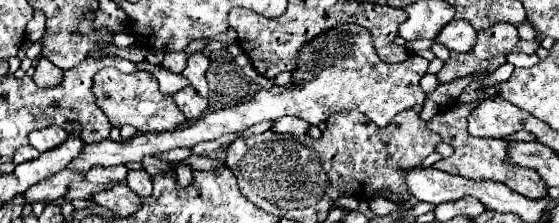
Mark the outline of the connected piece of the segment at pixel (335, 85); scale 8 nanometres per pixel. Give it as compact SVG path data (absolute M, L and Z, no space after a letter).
M346 24L346 28L334 28L334 32L326 32L306 44L300 52L298 70L294 70L296 82L302 82L300 86L274 86L270 90L260 90L250 102L224 108L218 112L210 112L202 118L198 118L194 124L162 132L162 134L142 134L130 140L102 140L98 144L88 144L82 148L80 156L76 156L68 168L86 174L94 166L116 166L116 164L128 164L128 162L140 162L142 156L154 156L158 152L172 150L176 146L192 148L206 140L216 140L224 134L246 130L258 122L264 120L278 120L282 116L296 116L310 124L326 122L334 112L340 110L358 110L362 112L370 122L378 126L390 124L390 120L402 112L412 108L414 104L424 102L424 92L420 90L418 82L426 74L428 60L410 54L406 62L402 64L384 64L372 46L372 36L364 28L358 28L358 24Z

